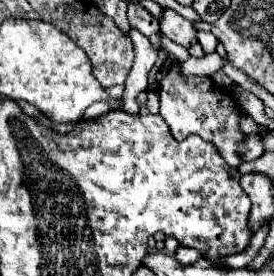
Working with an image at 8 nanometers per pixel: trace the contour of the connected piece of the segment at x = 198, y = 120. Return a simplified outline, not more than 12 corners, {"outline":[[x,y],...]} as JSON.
{"outline":[[174,62],[158,86],[178,142],[198,134],[228,166],[242,162],[242,110],[206,76]]}

